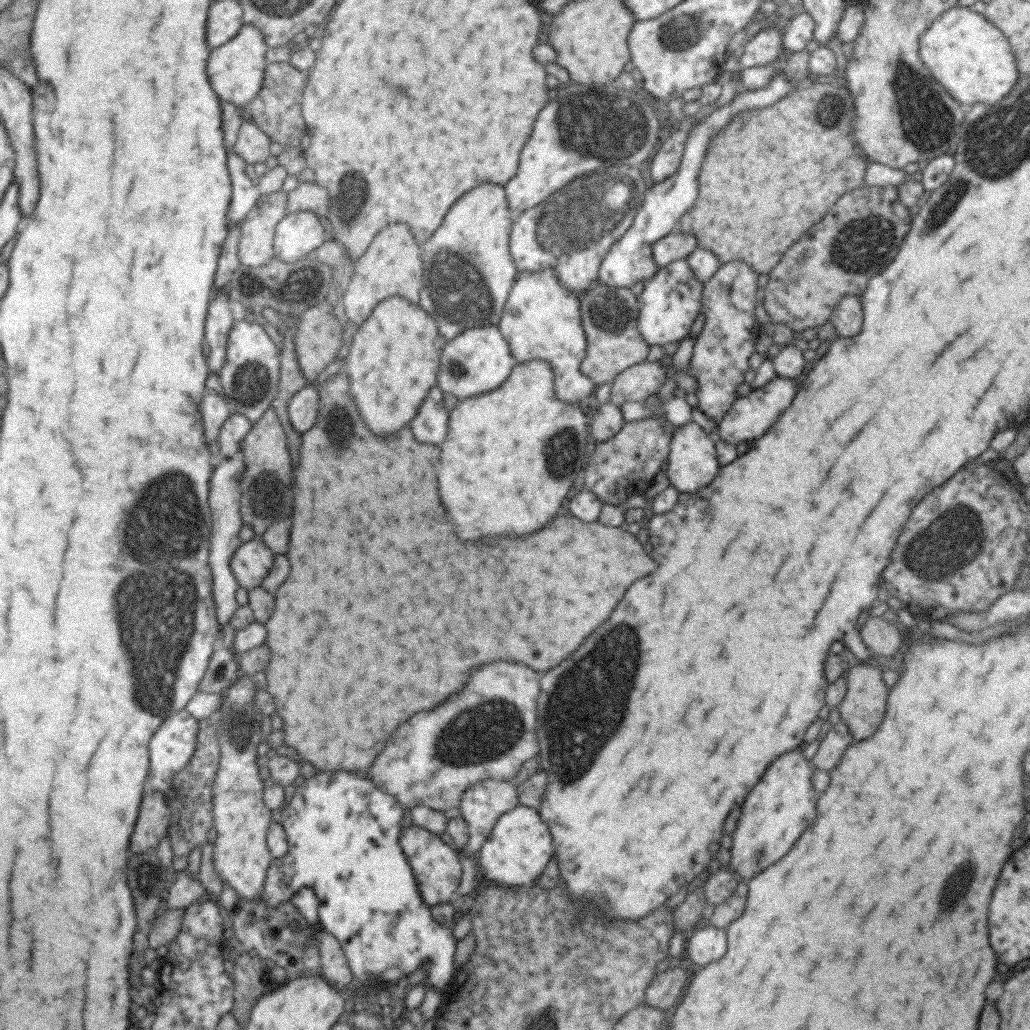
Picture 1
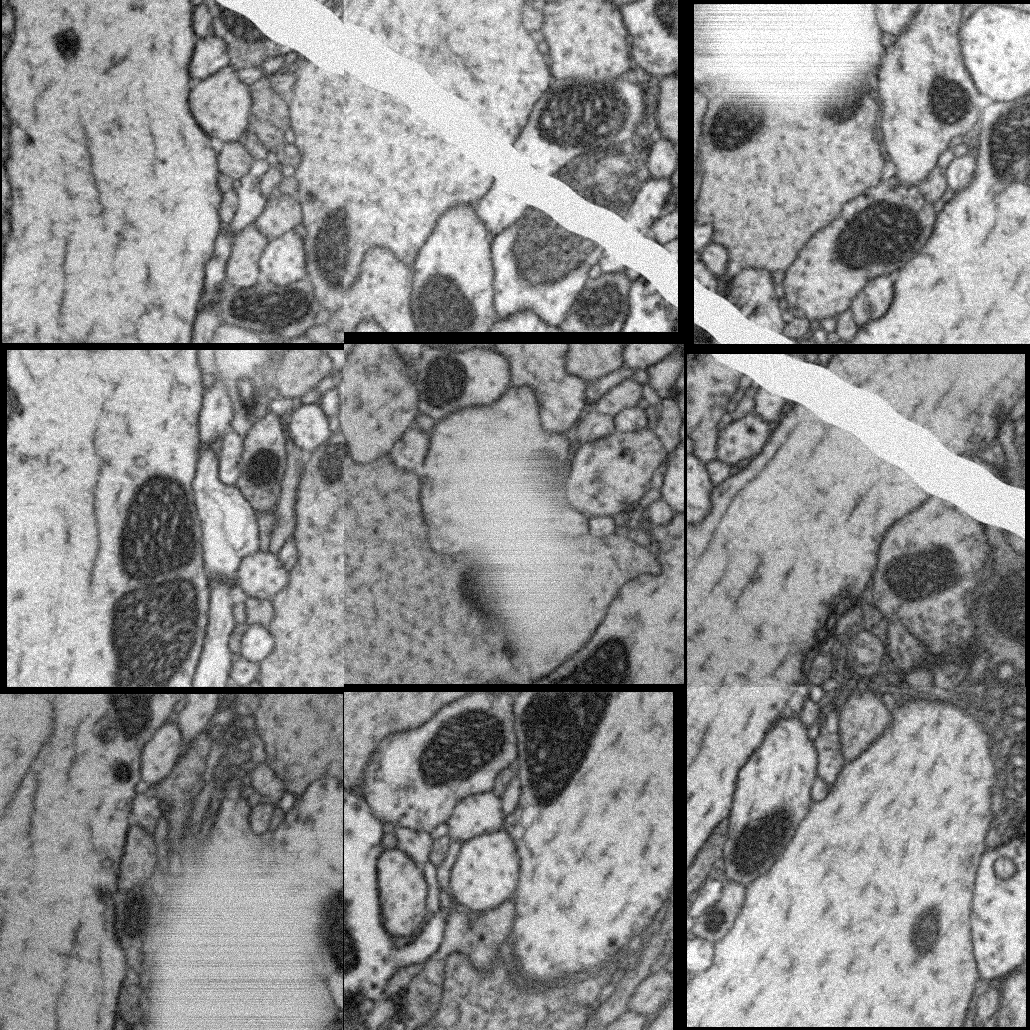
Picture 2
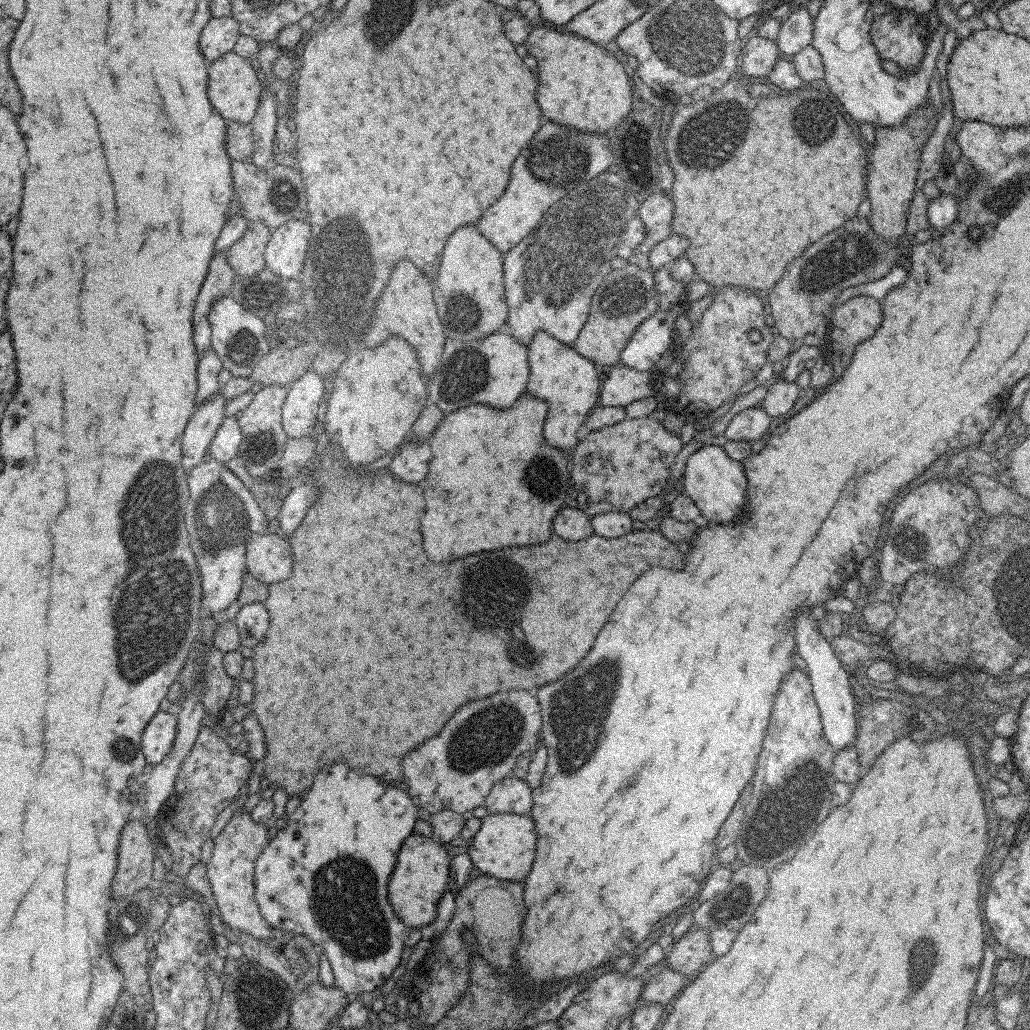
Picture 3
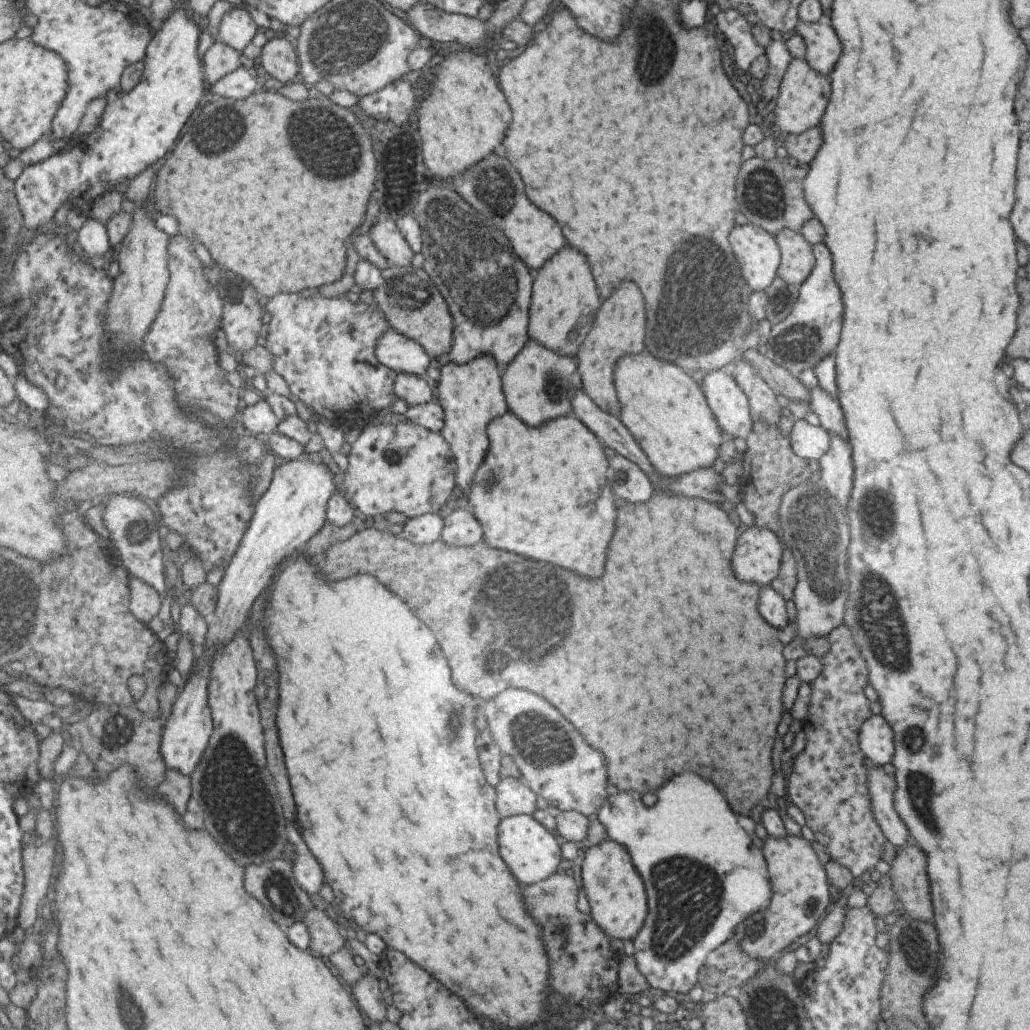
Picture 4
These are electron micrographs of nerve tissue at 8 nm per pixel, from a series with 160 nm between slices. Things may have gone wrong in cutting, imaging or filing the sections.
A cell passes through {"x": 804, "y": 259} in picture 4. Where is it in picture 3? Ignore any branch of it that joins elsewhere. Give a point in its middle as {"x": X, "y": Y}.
{"x": 248, "y": 258}

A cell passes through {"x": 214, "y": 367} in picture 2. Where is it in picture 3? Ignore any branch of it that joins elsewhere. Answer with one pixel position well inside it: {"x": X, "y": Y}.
{"x": 211, "y": 364}

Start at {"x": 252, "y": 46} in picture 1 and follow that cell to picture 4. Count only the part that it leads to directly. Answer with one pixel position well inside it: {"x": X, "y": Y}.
{"x": 801, "y": 95}

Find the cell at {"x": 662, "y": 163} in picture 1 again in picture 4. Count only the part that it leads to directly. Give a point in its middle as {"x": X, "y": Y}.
{"x": 391, "y": 244}

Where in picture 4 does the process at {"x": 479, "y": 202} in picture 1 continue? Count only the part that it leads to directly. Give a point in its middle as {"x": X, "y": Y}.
{"x": 565, "y": 301}

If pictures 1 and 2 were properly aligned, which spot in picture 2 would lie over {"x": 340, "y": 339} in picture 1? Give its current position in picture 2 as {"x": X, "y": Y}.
{"x": 336, "y": 361}

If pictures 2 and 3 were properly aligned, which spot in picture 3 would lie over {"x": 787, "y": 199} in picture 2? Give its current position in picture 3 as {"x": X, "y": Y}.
{"x": 769, "y": 213}

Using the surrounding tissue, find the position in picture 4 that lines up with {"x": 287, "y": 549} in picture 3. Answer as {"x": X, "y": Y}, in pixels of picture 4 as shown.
{"x": 742, "y": 549}

